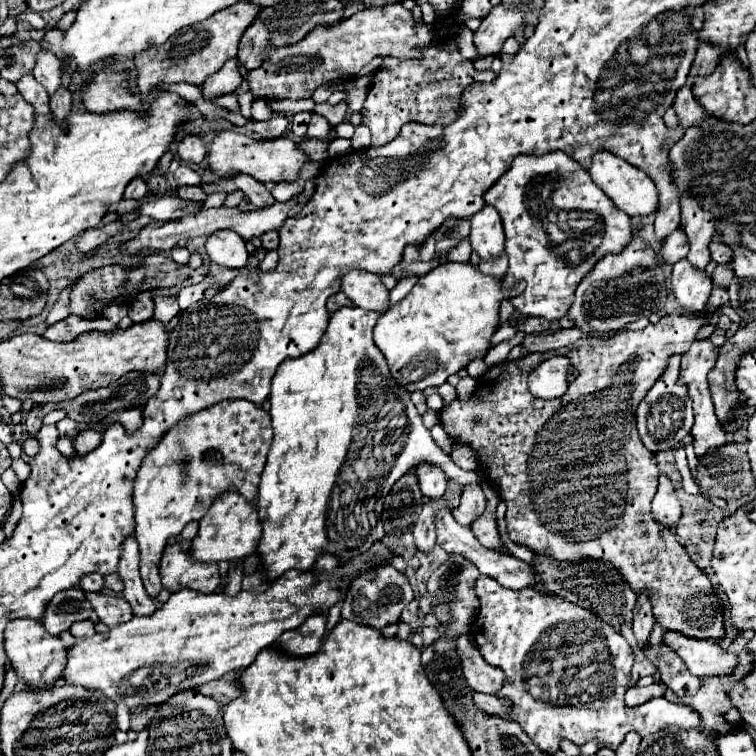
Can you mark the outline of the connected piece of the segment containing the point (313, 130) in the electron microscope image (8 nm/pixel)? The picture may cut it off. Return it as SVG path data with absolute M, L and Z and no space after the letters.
M311 114L311 122L309 122L309 130L307 130L307 138L319 138L319 140L327 140L331 134L331 126L329 122L319 116L319 114Z

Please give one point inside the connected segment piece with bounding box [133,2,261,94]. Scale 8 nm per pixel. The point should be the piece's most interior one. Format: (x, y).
(194, 54)

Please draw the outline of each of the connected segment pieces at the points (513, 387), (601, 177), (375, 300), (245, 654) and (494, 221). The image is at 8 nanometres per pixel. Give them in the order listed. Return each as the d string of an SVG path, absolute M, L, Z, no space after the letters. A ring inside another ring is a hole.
M669 314L669 316L663 316L657 324L649 324L643 330L625 330L625 332L615 334L613 338L581 338L579 344L569 346L569 348L559 348L559 350L551 350L551 352L543 352L543 354L527 354L527 356L523 356L519 360L505 360L505 362L499 362L499 364L493 364L493 366L489 366L485 370L483 376L479 376L479 386L477 386L475 394L471 398L467 398L467 400L453 400L449 406L445 406L439 412L439 422L441 422L441 426L445 428L445 432L449 434L449 438L453 442L465 444L465 446L469 446L475 452L475 456L479 460L479 470L485 472L485 476L489 478L491 486L497 490L499 498L507 504L507 512L505 512L507 534L509 534L509 538L515 544L527 546L535 554L543 554L543 556L553 558L553 560L573 560L573 558L583 556L587 560L609 564L609 566L613 566L623 576L623 580L631 586L631 590L635 590L635 594L647 594L651 598L655 620L665 630L675 630L675 632L681 632L681 634L691 636L691 638L711 638L711 640L717 640L717 638L721 638L725 634L725 630L723 630L723 616L721 616L721 602L717 600L717 596L715 596L715 592L711 588L709 578L689 560L685 548L677 542L675 532L671 528L659 526L659 522L655 522L655 518L651 514L651 500L653 500L653 496L657 492L659 470L657 470L655 456L643 446L643 442L641 442L641 438L637 434L637 428L635 428L635 410L637 410L637 404L645 398L645 394L653 386L653 382L663 374L663 370L667 366L667 358L671 354L683 354L683 352L687 352L689 346L691 346L691 342L695 340L695 334L697 334L699 326L705 324L705 322L707 322L705 316ZM555 354L565 354L571 360L575 360L579 376L575 378L573 388L569 388L561 398L555 398L555 400L533 398L529 394L529 390L527 390L527 374L539 362L543 362L543 360L547 360L547 358L551 358Z
M599 150L599 152L595 152L593 158L591 158L589 172L591 172L593 182L595 182L595 184L613 200L613 204L615 204L617 208L621 208L623 212L633 214L633 216L635 216L635 214L637 214L637 216L647 216L647 214L651 214L651 212L657 210L657 202L659 202L659 200L657 200L657 188L655 188L655 184L651 182L651 178L649 178L643 170L631 166L631 164L625 162L623 158L615 156L615 154L611 154L611 152Z
M349 270L341 278L341 290L355 306L363 310L387 310L389 292L377 274L365 270Z
M355 558L353 564L355 564L355 572L349 566L341 566L339 574L327 576L327 578L317 578L317 580L315 580L313 572L289 570L287 574L279 576L271 584L271 588L265 592L241 590L237 596L227 596L223 592L201 594L201 592L187 590L187 588L173 592L171 598L167 602L163 602L149 616L133 616L129 622L107 628L107 634L95 632L91 638L77 638L77 642L67 648L67 666L65 666L63 678L59 682L99 690L115 704L125 702L129 698L131 700L139 698L139 706L141 704L143 706L161 704L167 698L171 698L173 694L177 694L179 690L217 680L231 670L247 668L255 660L255 656L263 648L271 646L283 632L299 628L305 622L305 618L317 610L327 612L341 598L339 580L343 576L353 578L359 574L359 570L375 568L375 564L371 564L363 558Z
M483 206L471 216L469 242L473 252L479 254L481 262L495 262L505 252L505 234L501 218L493 206Z

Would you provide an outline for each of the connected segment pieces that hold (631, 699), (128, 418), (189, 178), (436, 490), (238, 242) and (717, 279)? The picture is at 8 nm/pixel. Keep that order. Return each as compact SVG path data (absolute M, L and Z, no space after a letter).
M651 684L651 686L631 686L627 692L625 692L625 704L627 706L639 706L655 696L663 696L665 692L665 684Z
M117 410L117 412L113 412L111 416L109 416L109 420L111 422L115 422L115 424L121 424L127 432L135 432L135 430L139 430L139 426L141 426L141 422L143 422L143 418L141 418L141 410Z
M179 166L175 170L175 182L177 186L201 186L201 176L189 166Z
M419 462L419 466L415 466L415 476L419 480L421 492L427 498L439 498L445 494L445 486L447 486L447 476L439 466L431 466L427 462Z
M219 230L207 238L207 256L211 262L227 268L243 268L249 264L245 240L233 230Z
M717 266L715 268L715 272L711 274L711 280L713 280L713 284L715 286L727 286L729 282L731 282L731 278L733 278L733 270L729 270L729 268L725 268L725 266Z

